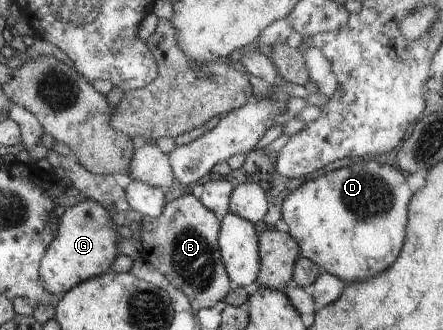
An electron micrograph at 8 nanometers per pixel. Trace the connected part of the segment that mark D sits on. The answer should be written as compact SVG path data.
M363 160L303 183L283 201L281 213L283 221L289 226L288 232L299 244L301 257L316 263L321 271L336 275L350 284L385 271L397 259L405 241L408 203L413 194L407 184L407 175L397 163L385 165L383 161Z

